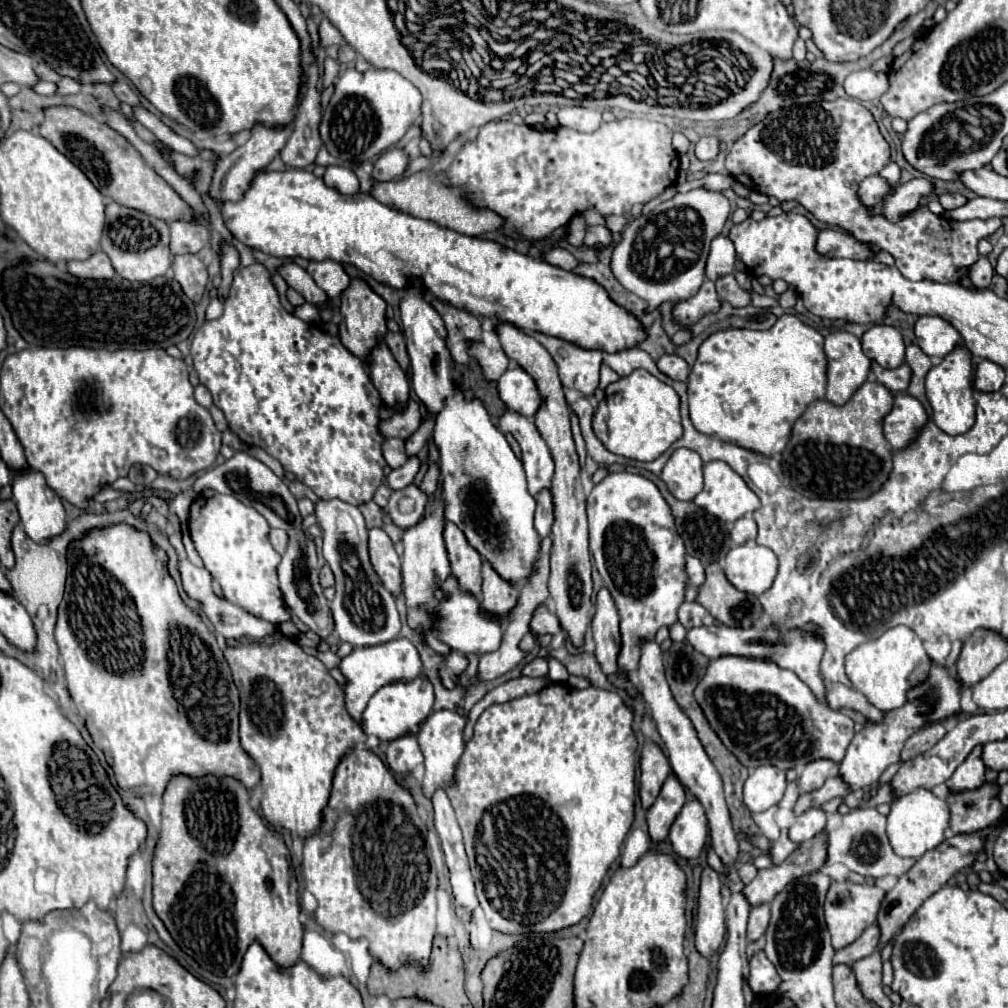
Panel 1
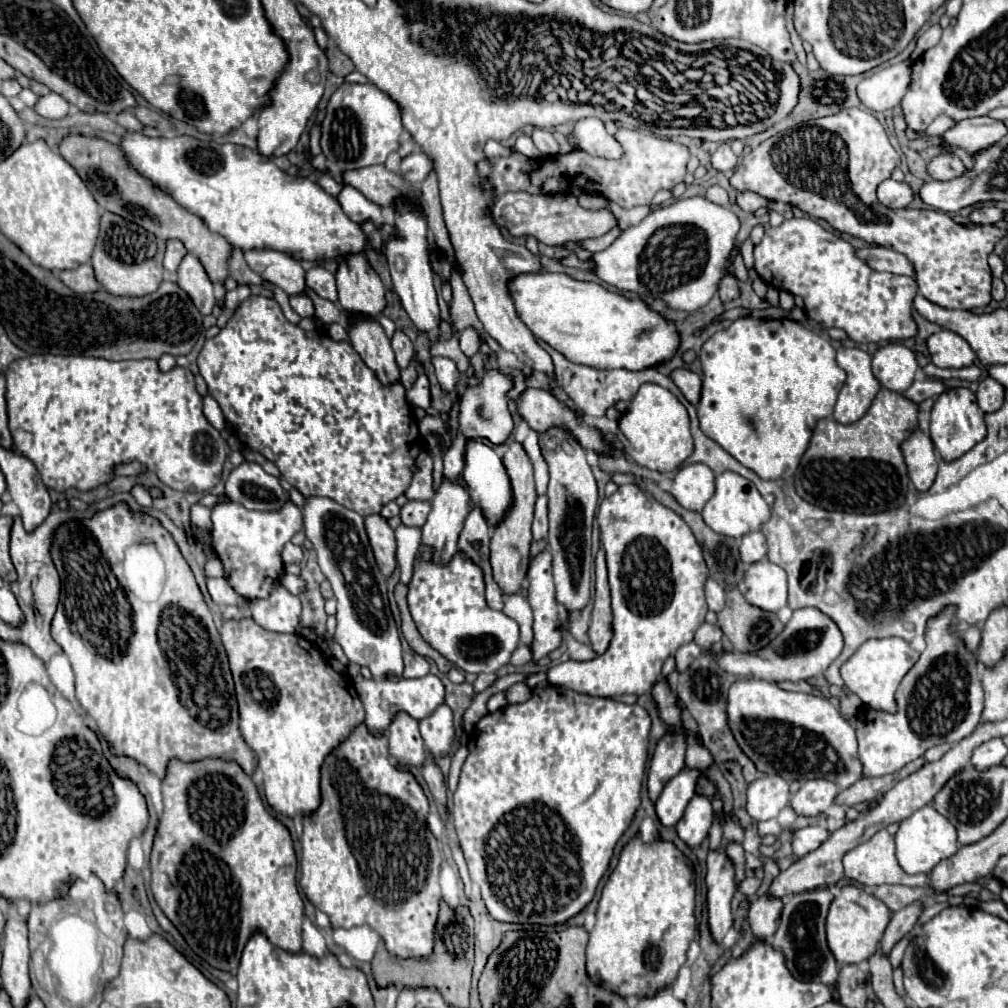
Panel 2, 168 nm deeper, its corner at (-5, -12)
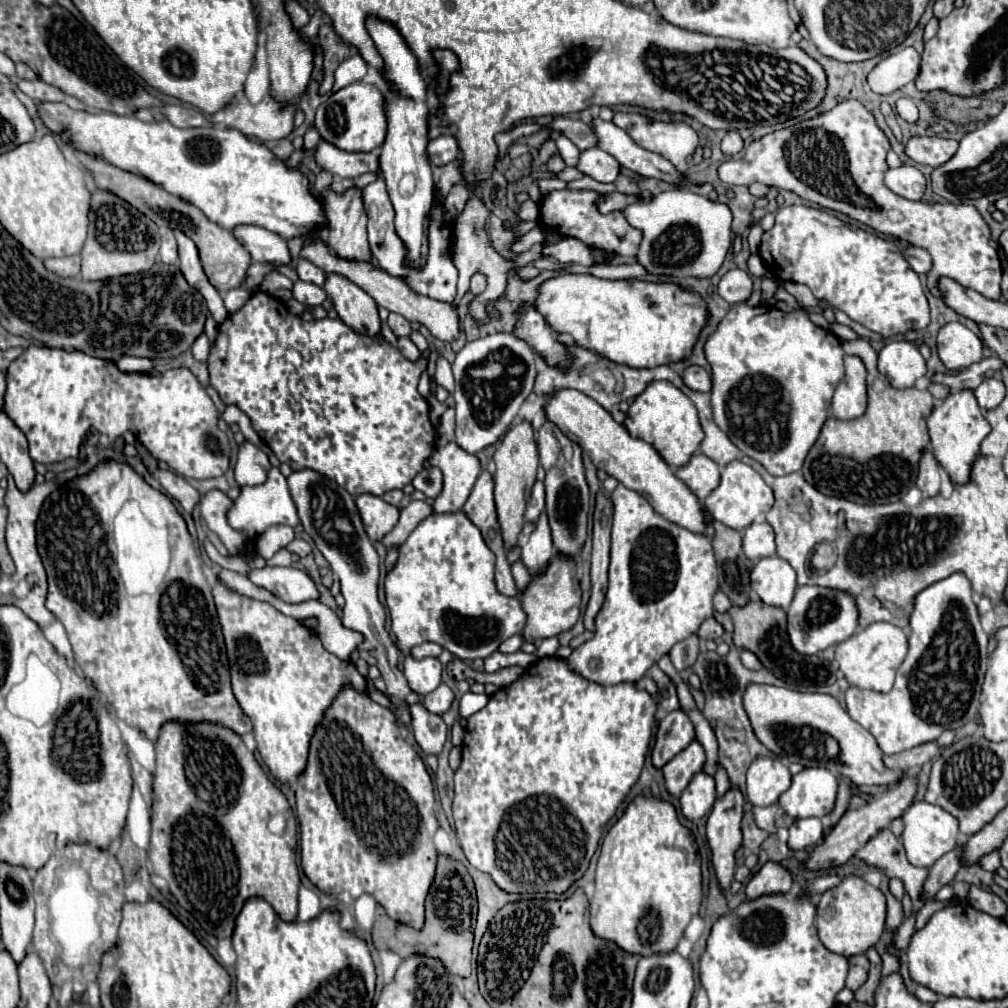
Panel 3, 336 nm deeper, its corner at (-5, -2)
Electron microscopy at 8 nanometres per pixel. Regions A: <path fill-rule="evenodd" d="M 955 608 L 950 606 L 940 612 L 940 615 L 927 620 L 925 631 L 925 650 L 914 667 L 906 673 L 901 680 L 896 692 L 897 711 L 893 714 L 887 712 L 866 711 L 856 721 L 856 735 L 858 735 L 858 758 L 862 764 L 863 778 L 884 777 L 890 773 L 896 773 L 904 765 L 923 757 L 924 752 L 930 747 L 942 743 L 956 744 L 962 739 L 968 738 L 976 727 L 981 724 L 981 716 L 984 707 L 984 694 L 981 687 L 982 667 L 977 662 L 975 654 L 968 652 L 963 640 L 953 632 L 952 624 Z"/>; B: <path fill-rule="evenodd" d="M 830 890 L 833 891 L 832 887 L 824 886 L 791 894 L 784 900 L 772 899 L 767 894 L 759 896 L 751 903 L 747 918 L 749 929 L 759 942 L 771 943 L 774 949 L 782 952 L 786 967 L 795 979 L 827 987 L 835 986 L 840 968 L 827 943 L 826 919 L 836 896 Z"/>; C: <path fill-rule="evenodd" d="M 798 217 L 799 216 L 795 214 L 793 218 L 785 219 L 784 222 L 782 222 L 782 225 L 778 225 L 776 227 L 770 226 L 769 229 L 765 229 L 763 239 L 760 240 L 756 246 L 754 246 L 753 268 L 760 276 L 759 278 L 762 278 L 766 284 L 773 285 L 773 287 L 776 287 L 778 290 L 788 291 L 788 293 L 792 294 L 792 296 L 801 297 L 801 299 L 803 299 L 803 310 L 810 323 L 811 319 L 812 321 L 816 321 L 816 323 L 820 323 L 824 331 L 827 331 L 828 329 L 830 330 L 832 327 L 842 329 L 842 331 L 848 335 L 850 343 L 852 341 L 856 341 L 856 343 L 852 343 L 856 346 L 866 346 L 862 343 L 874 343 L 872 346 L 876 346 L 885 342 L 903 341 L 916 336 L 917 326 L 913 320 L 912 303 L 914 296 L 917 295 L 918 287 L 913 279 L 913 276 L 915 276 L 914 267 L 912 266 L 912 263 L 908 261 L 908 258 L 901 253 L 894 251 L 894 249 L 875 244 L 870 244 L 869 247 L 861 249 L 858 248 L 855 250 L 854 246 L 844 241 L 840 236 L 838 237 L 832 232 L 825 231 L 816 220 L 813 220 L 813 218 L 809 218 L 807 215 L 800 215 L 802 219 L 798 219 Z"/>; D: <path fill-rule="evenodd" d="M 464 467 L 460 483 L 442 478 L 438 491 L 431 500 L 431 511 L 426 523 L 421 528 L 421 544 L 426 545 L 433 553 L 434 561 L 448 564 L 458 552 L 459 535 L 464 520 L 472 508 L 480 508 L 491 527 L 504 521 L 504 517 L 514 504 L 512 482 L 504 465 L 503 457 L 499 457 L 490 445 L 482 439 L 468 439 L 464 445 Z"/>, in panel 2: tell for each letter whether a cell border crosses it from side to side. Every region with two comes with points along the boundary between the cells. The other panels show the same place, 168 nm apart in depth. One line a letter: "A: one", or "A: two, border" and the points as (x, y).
A: one
B: two, border (783, 900), (777, 928), (771, 936), (770, 942)
C: two, border (856, 250), (855, 253), (875, 270), (912, 276)
D: two, border (461, 481), (468, 493), (468, 508), (470, 510)

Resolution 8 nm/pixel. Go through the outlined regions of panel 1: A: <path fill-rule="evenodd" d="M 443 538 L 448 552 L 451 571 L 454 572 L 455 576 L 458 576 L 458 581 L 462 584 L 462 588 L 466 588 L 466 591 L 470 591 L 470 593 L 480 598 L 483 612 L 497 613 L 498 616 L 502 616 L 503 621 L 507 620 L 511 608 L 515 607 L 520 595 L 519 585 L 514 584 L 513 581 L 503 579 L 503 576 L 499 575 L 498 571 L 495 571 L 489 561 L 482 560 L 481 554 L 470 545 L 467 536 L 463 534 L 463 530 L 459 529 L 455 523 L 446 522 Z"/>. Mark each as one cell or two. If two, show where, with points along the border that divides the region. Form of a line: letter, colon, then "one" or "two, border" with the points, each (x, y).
A: two, border (483, 560), (481, 563), (482, 583), (479, 597)

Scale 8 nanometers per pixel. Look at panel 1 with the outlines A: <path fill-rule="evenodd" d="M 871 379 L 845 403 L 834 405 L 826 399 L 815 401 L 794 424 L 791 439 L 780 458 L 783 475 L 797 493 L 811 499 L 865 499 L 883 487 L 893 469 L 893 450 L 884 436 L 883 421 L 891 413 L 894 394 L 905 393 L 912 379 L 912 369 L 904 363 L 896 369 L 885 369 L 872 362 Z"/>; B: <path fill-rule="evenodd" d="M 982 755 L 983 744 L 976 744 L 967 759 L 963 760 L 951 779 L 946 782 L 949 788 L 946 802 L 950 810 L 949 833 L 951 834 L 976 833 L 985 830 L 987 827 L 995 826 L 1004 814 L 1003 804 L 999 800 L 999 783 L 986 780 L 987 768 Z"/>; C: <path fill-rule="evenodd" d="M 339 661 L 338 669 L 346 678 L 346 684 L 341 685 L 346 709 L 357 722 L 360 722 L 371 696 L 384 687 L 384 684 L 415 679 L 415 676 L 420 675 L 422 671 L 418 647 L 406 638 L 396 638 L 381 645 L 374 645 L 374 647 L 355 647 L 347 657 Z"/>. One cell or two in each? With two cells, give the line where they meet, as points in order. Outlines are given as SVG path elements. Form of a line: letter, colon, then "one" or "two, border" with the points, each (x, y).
A: two, border (871, 379), (873, 378), (884, 384), (893, 394)
B: two, border (987, 781), (977, 788), (963, 790), (949, 788)
C: one

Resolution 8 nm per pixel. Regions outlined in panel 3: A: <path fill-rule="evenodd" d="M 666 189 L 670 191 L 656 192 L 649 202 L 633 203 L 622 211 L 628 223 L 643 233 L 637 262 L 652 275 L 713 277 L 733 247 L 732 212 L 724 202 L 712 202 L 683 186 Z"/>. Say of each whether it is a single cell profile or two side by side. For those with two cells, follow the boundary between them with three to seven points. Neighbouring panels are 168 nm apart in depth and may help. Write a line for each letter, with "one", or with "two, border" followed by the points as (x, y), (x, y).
A: one

